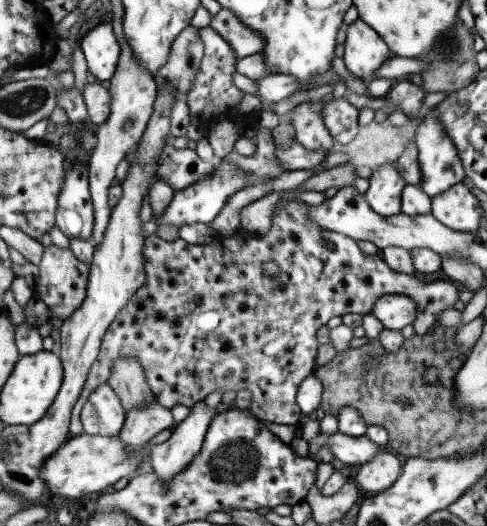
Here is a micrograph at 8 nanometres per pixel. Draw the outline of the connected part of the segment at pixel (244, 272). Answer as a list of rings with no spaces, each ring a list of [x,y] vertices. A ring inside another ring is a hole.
[[[289,200],[281,208],[274,209],[270,228],[265,234],[247,232],[240,227],[233,235],[221,235],[219,248],[204,248],[199,258],[195,258],[197,266],[189,266],[189,250],[185,241],[167,242],[156,234],[145,237],[142,252],[145,282],[117,312],[102,336],[99,354],[71,410],[70,436],[82,432],[81,407],[97,385],[107,382],[111,365],[117,357],[133,357],[139,361],[152,398],[169,410],[176,403],[191,407],[215,390],[245,389],[251,393],[248,409],[255,418],[273,424],[296,426],[303,414],[295,402],[295,394],[301,380],[314,371],[317,328],[331,316],[348,313],[363,316],[370,313],[377,297],[401,294],[409,296],[416,305],[414,334],[424,335],[438,324],[437,316],[457,302],[460,287],[455,283],[450,280],[423,283],[417,281],[413,274],[394,271],[376,255],[363,254],[353,238],[323,230],[309,222],[307,211],[309,205],[305,202]],[[323,242],[329,242],[331,248],[326,248]],[[269,260],[273,260],[279,268],[279,275],[275,278],[263,275],[261,264]]]

